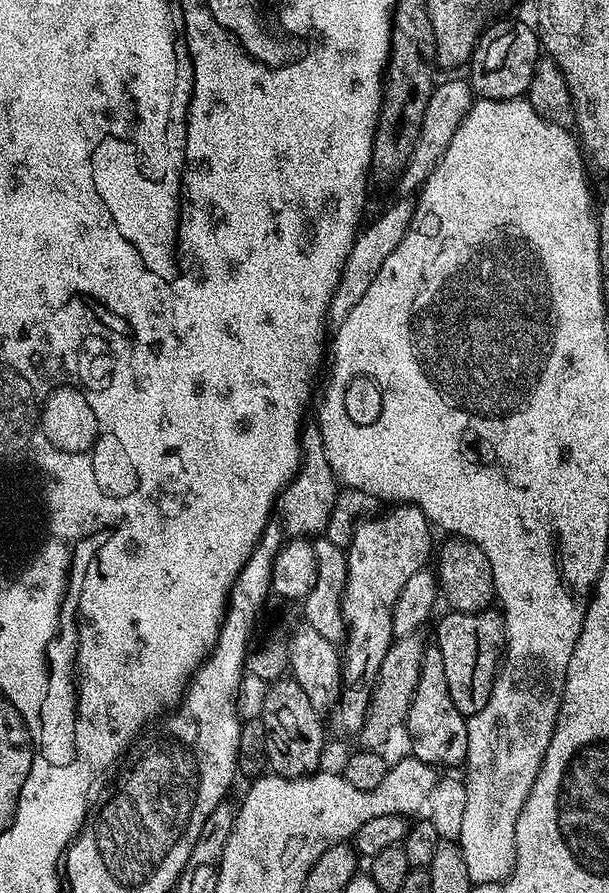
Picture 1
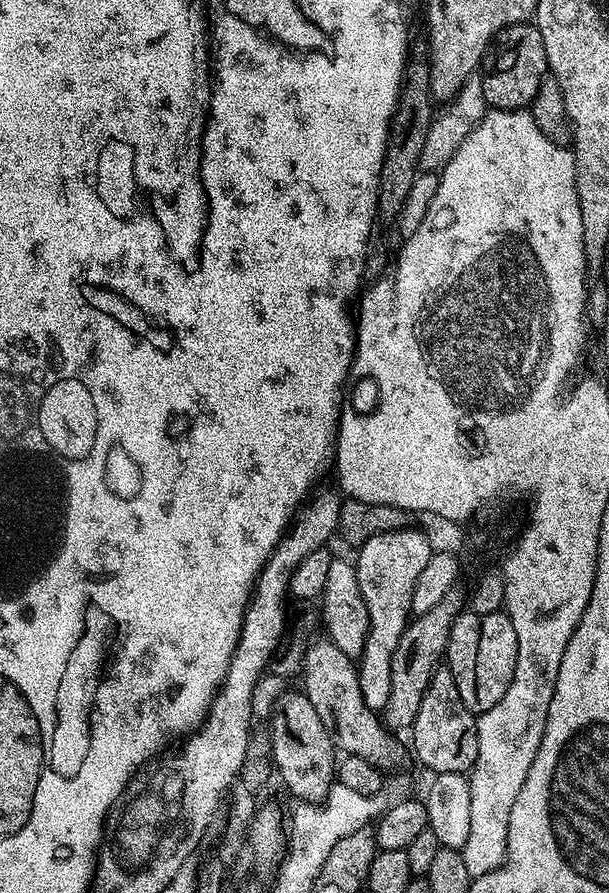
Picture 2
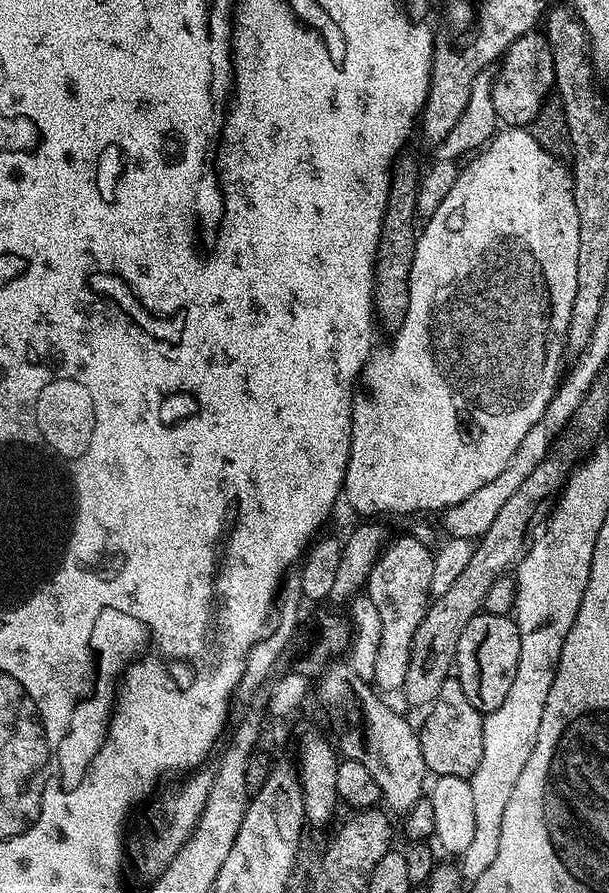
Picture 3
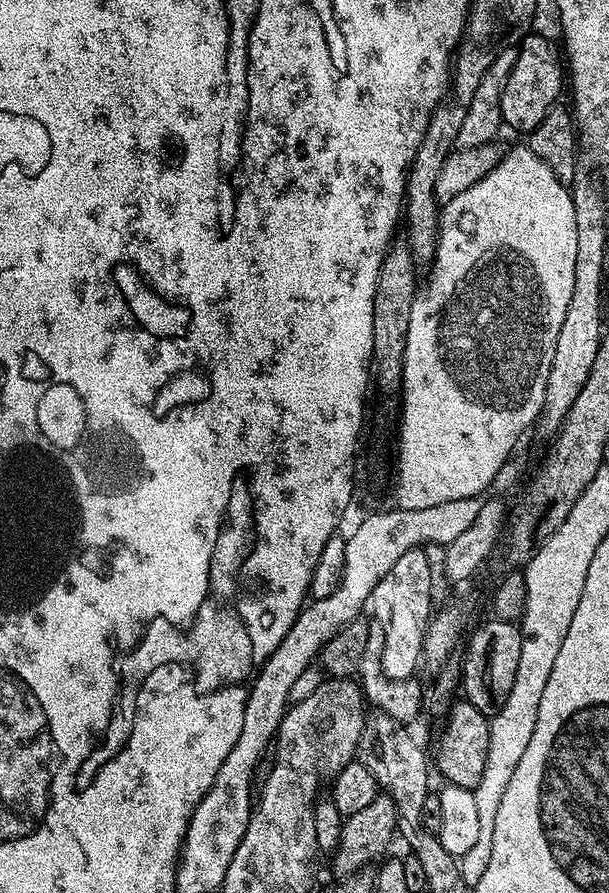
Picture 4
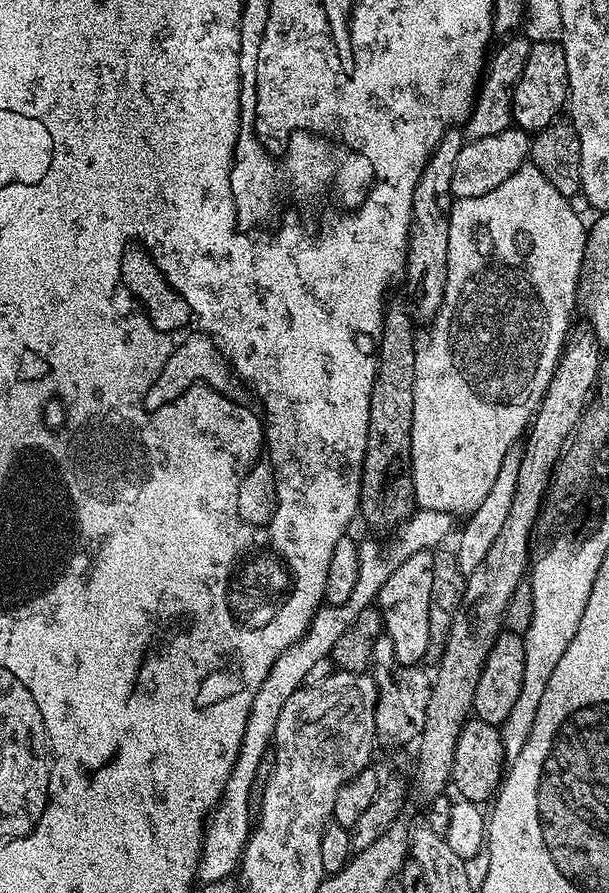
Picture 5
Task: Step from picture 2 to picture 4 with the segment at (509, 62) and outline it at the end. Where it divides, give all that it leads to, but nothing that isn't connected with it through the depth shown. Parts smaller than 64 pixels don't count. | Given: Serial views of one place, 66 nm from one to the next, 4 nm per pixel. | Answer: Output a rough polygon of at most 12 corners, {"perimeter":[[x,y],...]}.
{"perimeter":[[529,34],[500,95],[501,121],[533,132],[566,88],[561,49]]}

